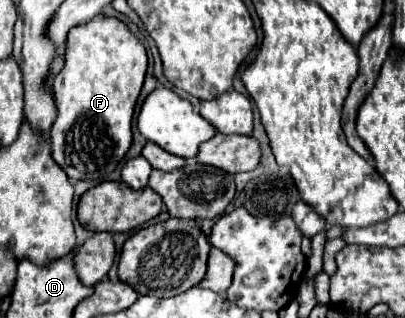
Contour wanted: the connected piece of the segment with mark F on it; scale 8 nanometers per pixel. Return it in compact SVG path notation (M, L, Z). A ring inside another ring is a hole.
M97 16L91 22L77 26L67 36L67 60L63 70L53 80L53 98L57 102L57 118L51 128L51 146L55 162L73 180L89 180L99 184L109 178L117 164L125 158L133 142L131 120L139 92L147 72L145 46L129 32L129 28L115 20Z

